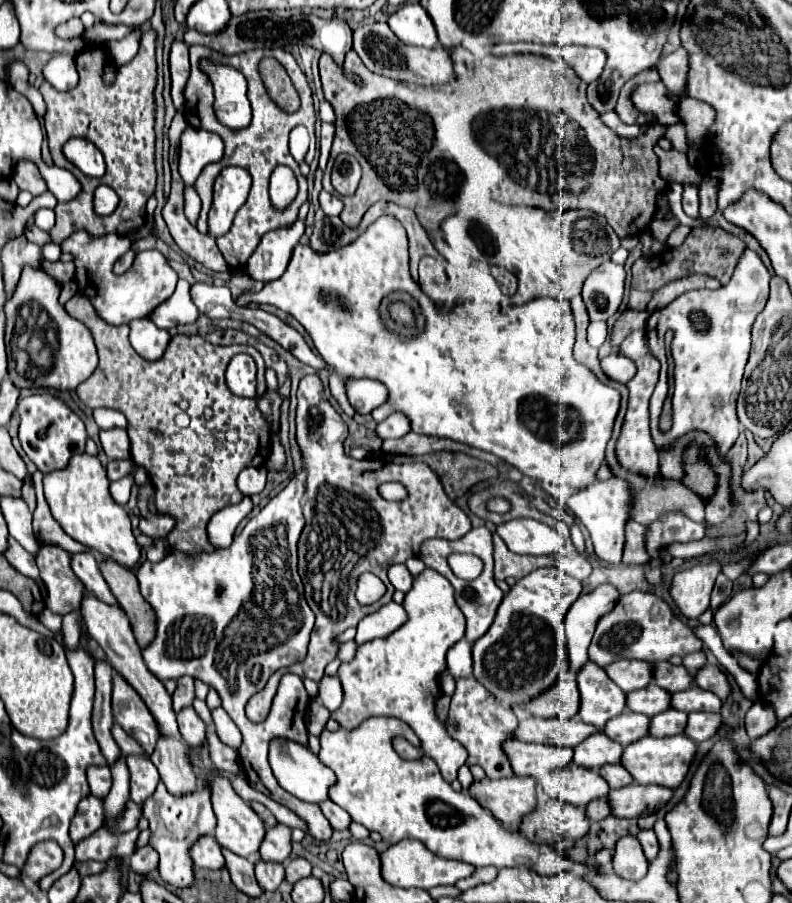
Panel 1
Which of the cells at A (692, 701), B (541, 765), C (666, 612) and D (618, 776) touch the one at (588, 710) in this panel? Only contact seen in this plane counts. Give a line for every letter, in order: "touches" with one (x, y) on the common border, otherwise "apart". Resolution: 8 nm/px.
A: apart
B: apart
C: touches (596, 664)
D: apart

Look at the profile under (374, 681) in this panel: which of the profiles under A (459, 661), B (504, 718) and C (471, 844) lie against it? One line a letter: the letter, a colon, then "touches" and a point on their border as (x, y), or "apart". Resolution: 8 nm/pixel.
A: touches (447, 652)
B: touches (457, 741)
C: touches (386, 716)

